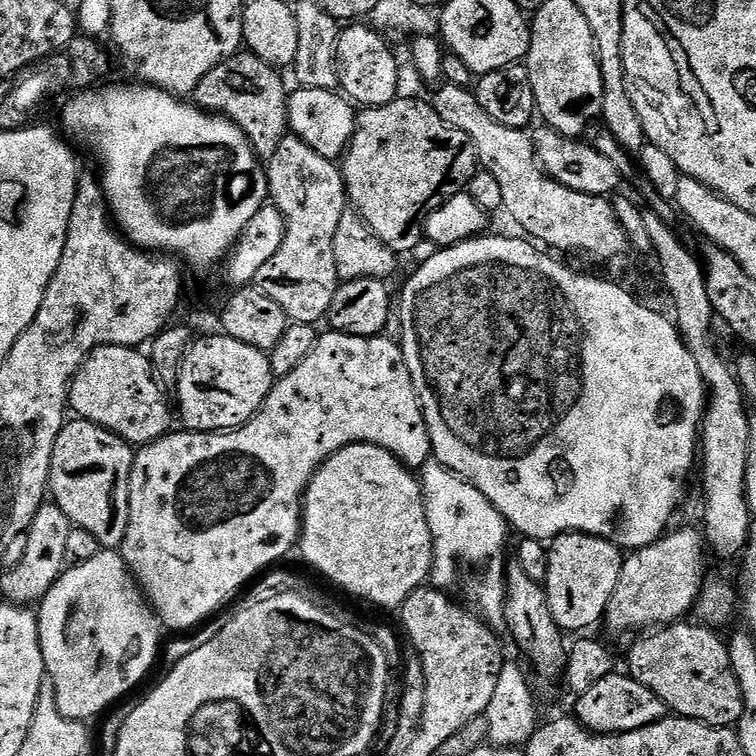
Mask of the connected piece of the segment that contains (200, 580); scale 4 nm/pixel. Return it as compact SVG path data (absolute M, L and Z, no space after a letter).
M331 330L325 331L326 334L317 335L316 337L316 345L309 350L308 353L305 354L304 359L300 361L299 364L289 367L287 370L288 373L285 374L284 377L277 379L275 383L273 383L272 389L270 390L270 394L265 398L264 405L261 406L260 411L256 413L255 416L252 417L248 423L241 426L241 428L237 428L235 430L229 430L227 432L189 432L187 430L179 430L180 432L176 432L177 430L169 431L167 436L160 436L157 440L153 440L152 443L143 445L133 455L132 457L132 469L130 470L130 510L128 511L128 525L126 526L126 538L122 543L120 543L120 547L118 549L121 556L124 557L124 561L128 563L128 571L132 573L133 576L136 577L136 582L140 586L140 591L144 593L149 604L152 605L153 612L156 613L160 618L161 625L165 629L168 628L192 628L195 624L200 624L203 622L207 616L212 616L216 611L219 610L220 607L223 606L224 603L227 602L228 599L231 598L232 595L235 594L236 591L239 590L243 584L251 585L253 581L257 579L265 570L271 569L273 565L276 563L275 560L280 560L284 555L287 554L288 551L295 549L297 547L299 538L300 538L300 530L302 527L302 509L304 506L304 492L308 489L308 483L311 482L312 476L316 473L317 468L320 467L321 464L324 463L325 460L329 460L335 452L338 450L342 450L346 446L350 446L351 444L373 444L374 446L378 446L379 448L384 448L387 452L392 452L395 454L401 462L411 468L413 470L423 469L424 464L427 460L433 459L432 454L432 443L430 442L430 434L428 433L428 427L426 426L426 418L424 417L424 411L422 410L422 406L420 405L420 399L418 398L418 394L416 393L416 387L412 384L412 375L410 374L410 370L406 366L406 362L404 361L404 349L401 347L399 343L394 341L390 341L384 334L379 336L351 336L350 334L346 334L345 332L333 332Z

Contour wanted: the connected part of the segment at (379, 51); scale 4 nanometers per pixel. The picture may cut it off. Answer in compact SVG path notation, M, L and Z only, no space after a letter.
M356 22L341 31L336 47L339 87L349 101L364 108L381 108L397 99L399 93L396 91L400 88L400 68L396 65L396 56L391 46L383 38L374 28Z

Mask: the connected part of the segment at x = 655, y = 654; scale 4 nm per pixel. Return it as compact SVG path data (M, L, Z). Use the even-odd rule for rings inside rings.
M677 622L661 627L659 630L649 631L641 640L632 644L628 652L627 675L632 676L646 690L654 690L662 702L678 716L685 716L688 720L697 720L715 728L732 728L742 718L742 690L738 690L738 678L734 678L734 670L730 666L728 645L723 639L715 636L711 627L703 623L688 624Z

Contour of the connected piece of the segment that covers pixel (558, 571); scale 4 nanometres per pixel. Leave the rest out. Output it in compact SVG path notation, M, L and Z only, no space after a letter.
M567 532L557 536L551 541L548 549L550 558L550 574L546 581L548 593L548 605L554 614L554 620L565 633L584 634L596 623L605 619L608 611L608 603L614 594L614 586L618 586L618 578L622 574L622 568L626 559L625 553L616 544L603 540L597 536L587 536L585 532Z

